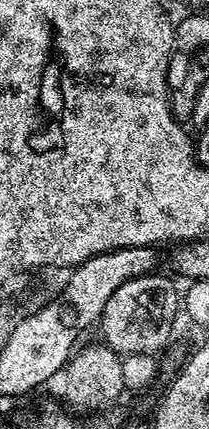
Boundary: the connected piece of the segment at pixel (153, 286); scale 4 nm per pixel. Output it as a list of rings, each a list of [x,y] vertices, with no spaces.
[[[148,275],[138,277],[113,291],[109,303],[105,303],[101,326],[102,340],[114,353],[158,354],[159,348],[171,337],[171,324],[175,321],[175,312],[180,312],[181,297],[175,294],[175,285],[167,277]]]

